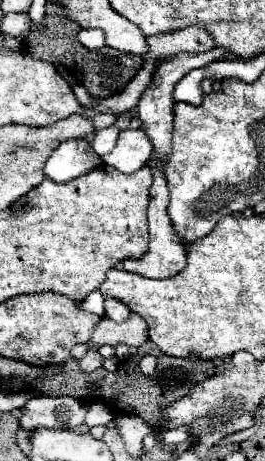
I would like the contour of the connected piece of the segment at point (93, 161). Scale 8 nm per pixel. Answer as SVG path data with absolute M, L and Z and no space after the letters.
M67 140L49 156L45 176L55 182L69 182L97 168L101 158L93 152L87 140Z

